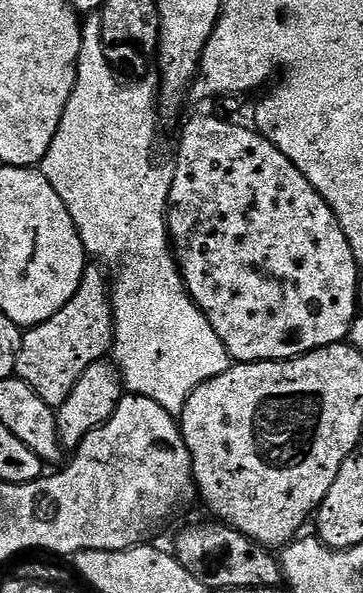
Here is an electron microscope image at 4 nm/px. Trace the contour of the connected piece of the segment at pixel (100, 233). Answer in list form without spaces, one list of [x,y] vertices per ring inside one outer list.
[[[88,17],[82,27],[75,87],[69,96],[69,104],[65,104],[57,136],[53,136],[53,144],[49,144],[49,152],[43,157],[41,169],[45,180],[53,184],[53,192],[63,196],[65,208],[69,208],[69,216],[73,216],[73,224],[88,255],[109,271],[111,315],[115,321],[113,362],[124,387],[130,393],[157,400],[161,408],[178,416],[183,413],[183,406],[191,393],[201,384],[213,380],[213,376],[221,376],[221,372],[231,367],[233,359],[221,344],[221,336],[213,332],[213,324],[209,324],[207,317],[199,311],[199,305],[191,299],[167,232],[171,179],[168,171],[163,171],[155,163],[155,137],[161,123],[156,79],[122,82],[116,67],[109,61],[108,50],[103,47],[98,17]]]

